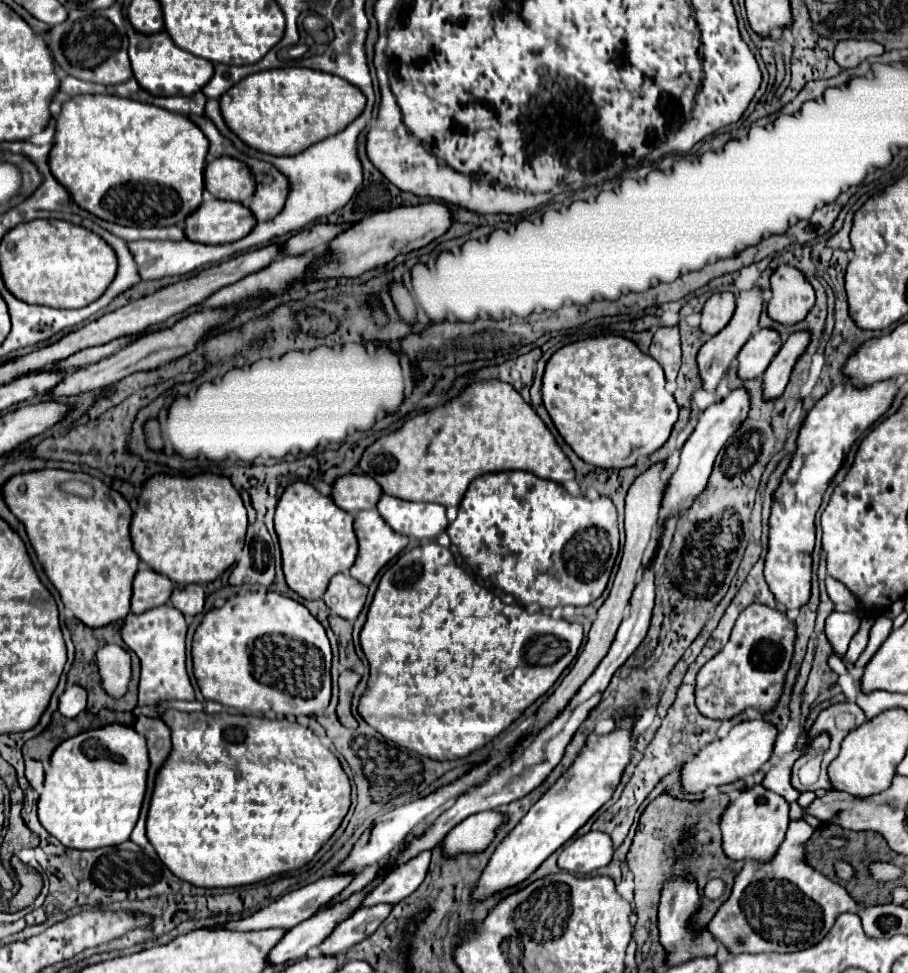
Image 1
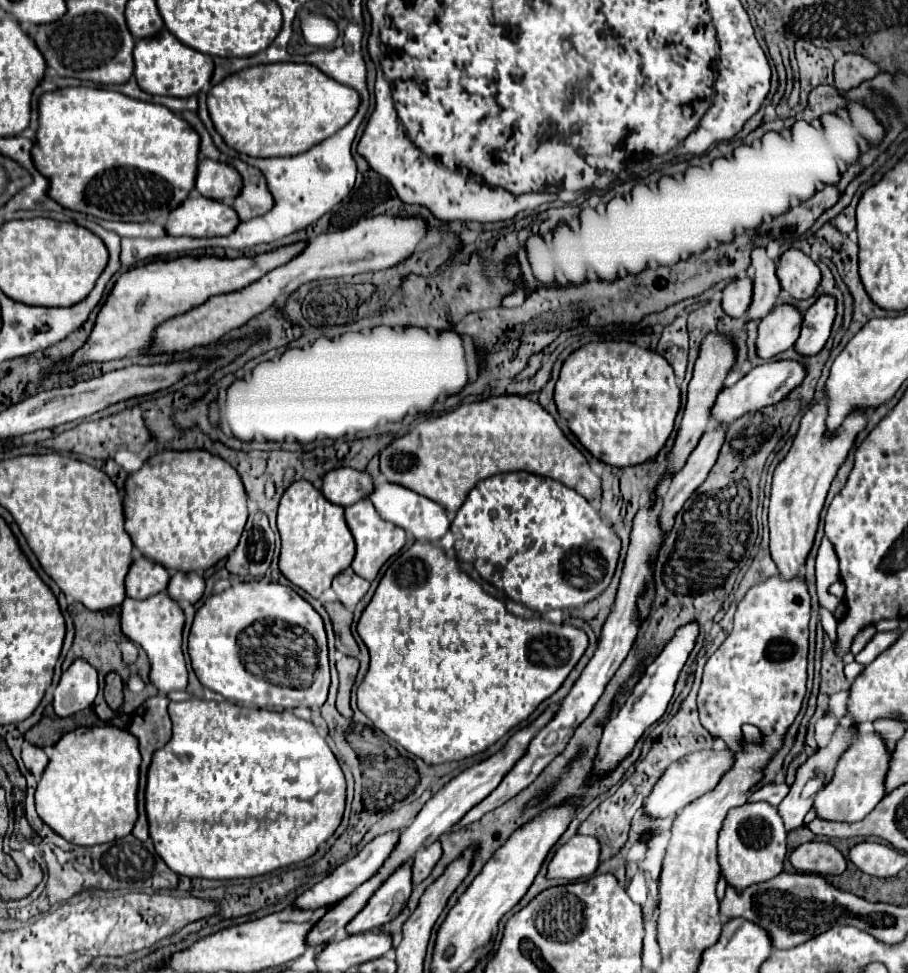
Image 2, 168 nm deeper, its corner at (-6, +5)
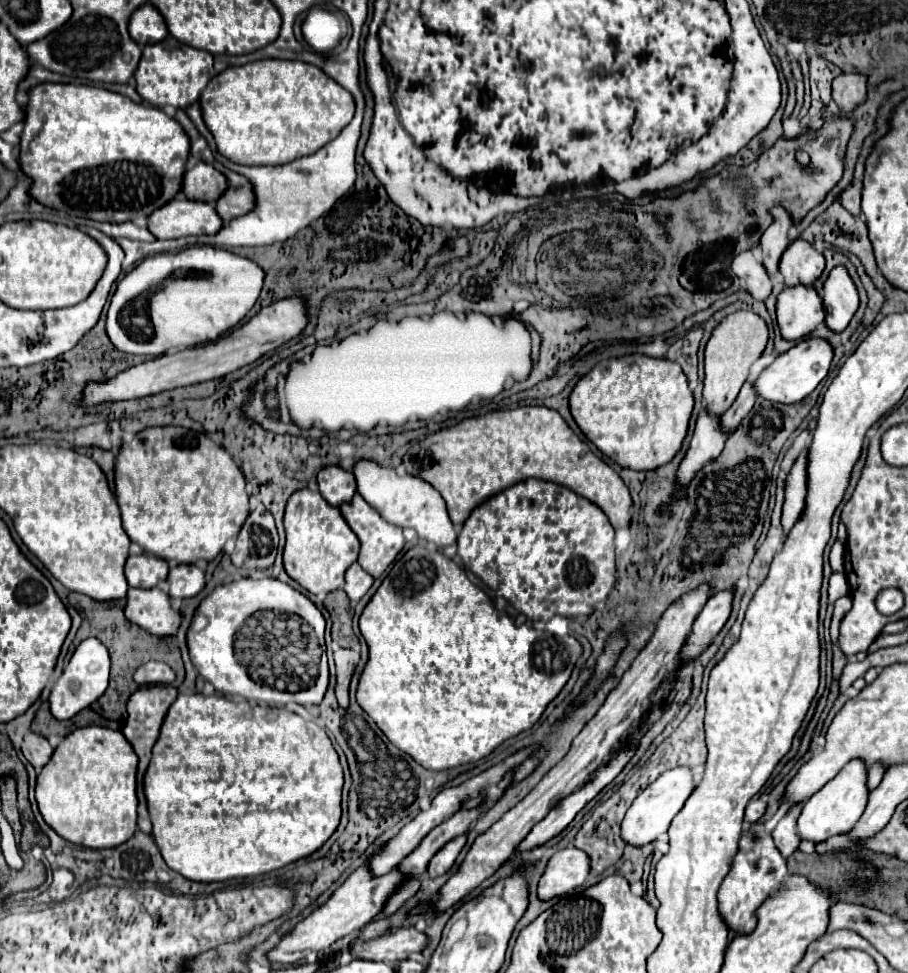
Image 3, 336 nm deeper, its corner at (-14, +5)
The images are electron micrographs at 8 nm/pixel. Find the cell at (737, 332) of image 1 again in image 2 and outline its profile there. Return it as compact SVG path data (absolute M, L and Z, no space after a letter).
M764 247L752 251L754 269L754 297L750 305L750 319L762 319L776 305L780 283L776 277L776 263L766 255Z

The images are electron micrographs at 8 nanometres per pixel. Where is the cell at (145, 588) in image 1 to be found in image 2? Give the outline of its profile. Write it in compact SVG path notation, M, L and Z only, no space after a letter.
M140 557L132 561L126 575L126 595L132 599L146 599L154 593L162 593L166 591L168 579L170 575L160 563Z

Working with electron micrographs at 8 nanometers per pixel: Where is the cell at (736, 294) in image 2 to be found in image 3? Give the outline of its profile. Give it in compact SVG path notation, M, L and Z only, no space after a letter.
M752 251L740 253L740 255L732 261L730 269L744 279L746 291L748 291L754 299L758 299L758 301L766 301L766 299L768 299L768 295L770 295L770 291L772 291L772 281L770 281L770 277L768 277L764 265L754 257Z

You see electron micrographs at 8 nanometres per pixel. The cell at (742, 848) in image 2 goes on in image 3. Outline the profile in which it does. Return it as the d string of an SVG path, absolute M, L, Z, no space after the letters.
M750 823L744 827L744 833L738 841L738 851L732 857L730 873L720 885L718 901L720 901L720 913L728 927L732 927L736 933L750 933L756 927L754 911L764 903L764 899L780 887L782 881L788 877L786 859L782 853L778 853L778 847L774 845L772 831L768 829L768 823Z

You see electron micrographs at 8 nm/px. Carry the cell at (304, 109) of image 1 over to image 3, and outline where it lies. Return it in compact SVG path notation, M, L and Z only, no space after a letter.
M260 59L212 77L200 97L218 151L240 165L278 165L312 155L354 117L354 97L322 69L284 59Z

